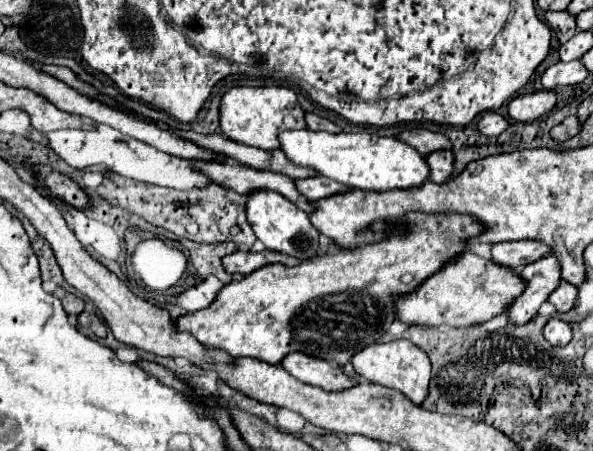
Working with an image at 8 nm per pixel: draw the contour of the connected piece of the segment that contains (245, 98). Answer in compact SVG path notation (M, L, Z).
M232 87L220 105L220 125L228 139L258 147L258 149L280 149L278 135L286 129L306 129L304 111L298 109L298 99L292 89L286 87Z

